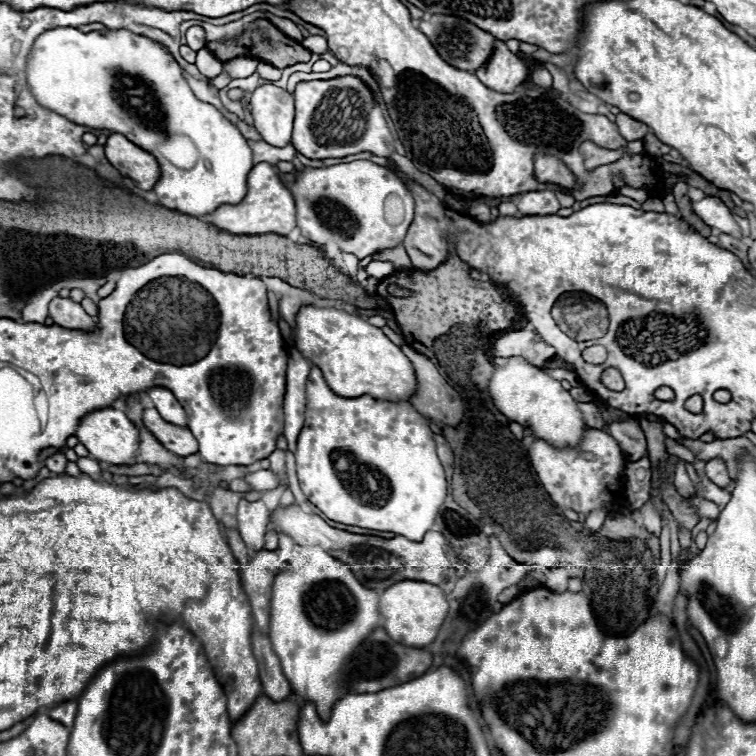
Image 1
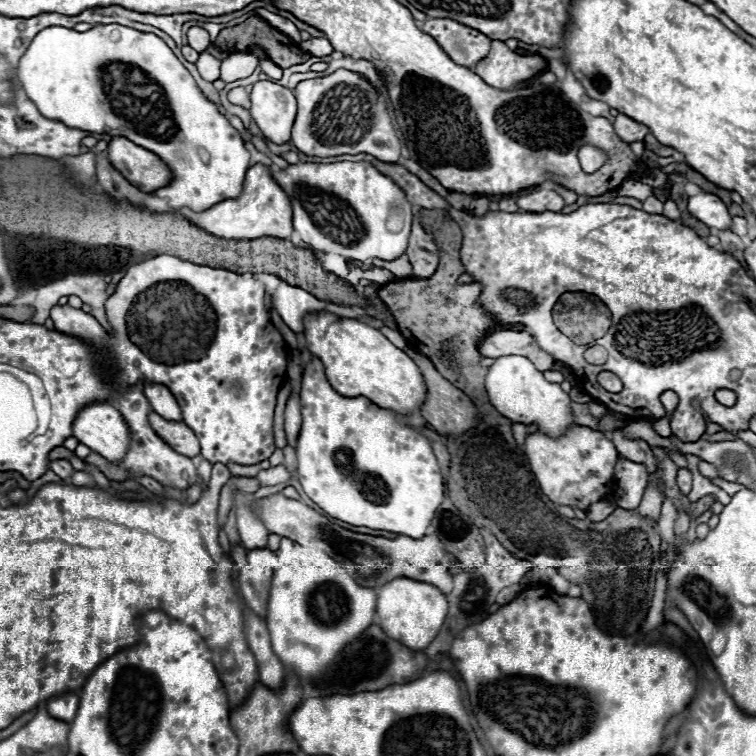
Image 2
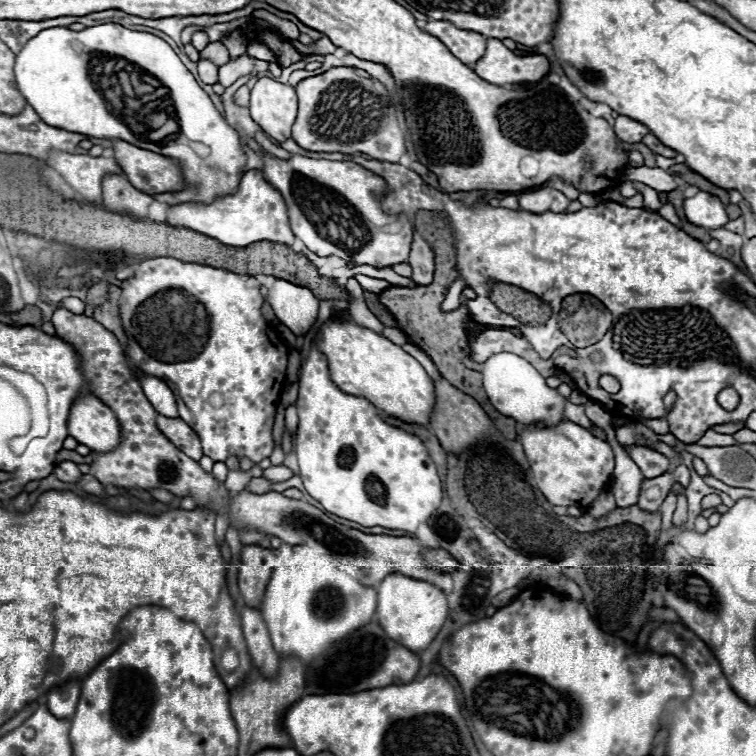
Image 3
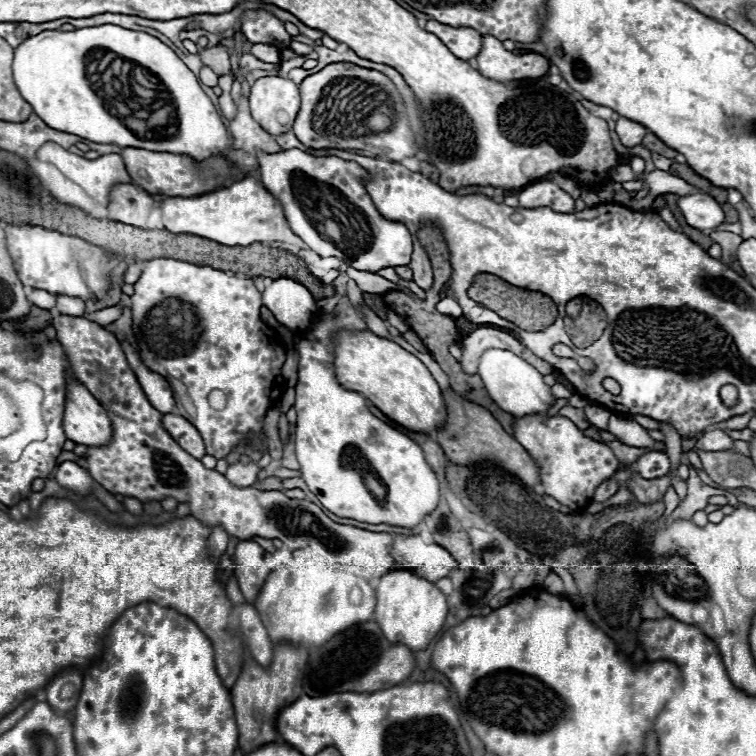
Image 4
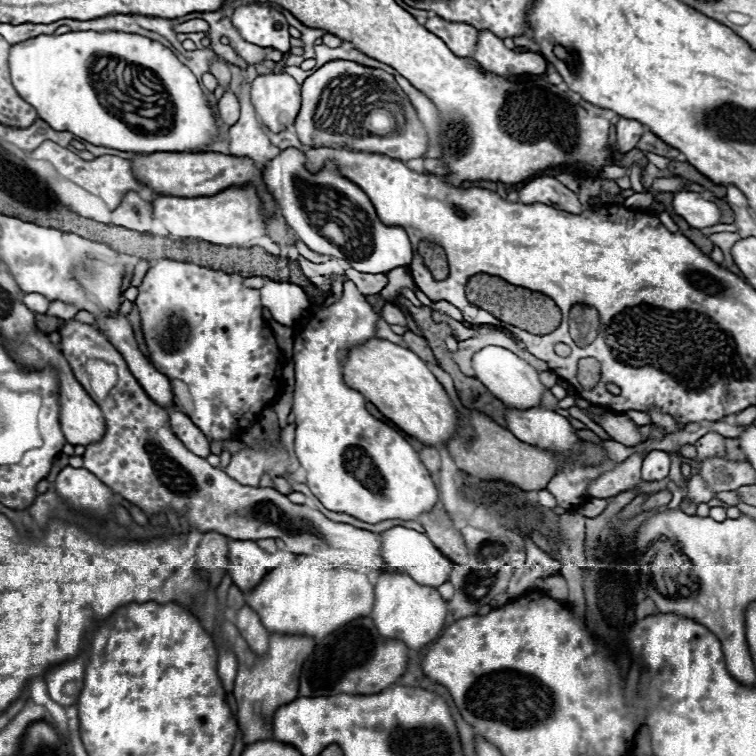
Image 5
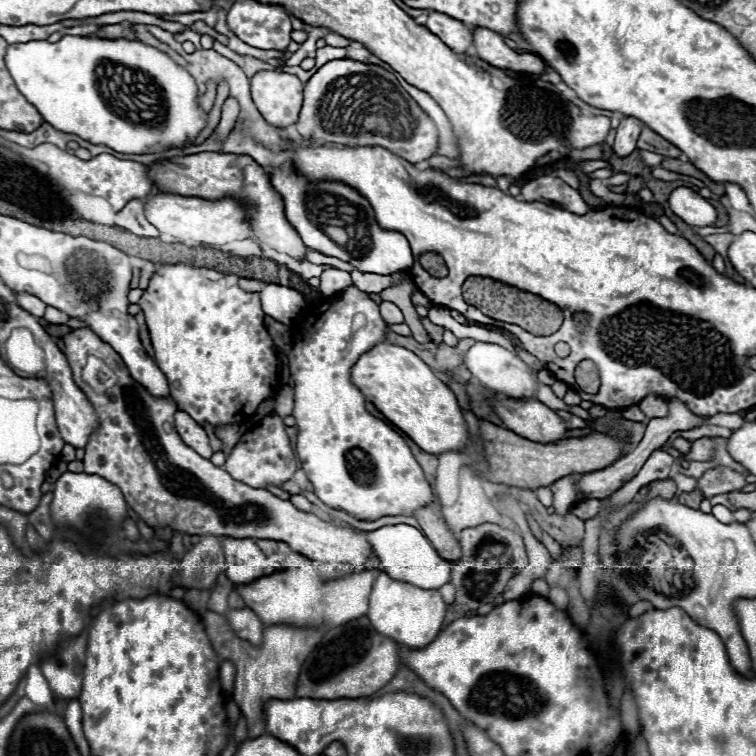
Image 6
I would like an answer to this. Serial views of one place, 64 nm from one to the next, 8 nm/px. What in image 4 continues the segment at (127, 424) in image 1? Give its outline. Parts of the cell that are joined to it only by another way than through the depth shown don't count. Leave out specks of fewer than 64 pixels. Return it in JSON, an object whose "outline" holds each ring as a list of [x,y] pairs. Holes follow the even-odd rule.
{"outline":[[[68,382],[64,432],[68,440],[86,446],[106,446],[112,440],[112,422],[102,404],[78,382]]]}

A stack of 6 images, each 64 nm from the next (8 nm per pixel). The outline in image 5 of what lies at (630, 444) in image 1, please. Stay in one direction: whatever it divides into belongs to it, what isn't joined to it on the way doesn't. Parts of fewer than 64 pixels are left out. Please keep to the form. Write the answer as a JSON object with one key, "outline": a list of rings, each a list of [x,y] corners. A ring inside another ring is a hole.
{"outline":[[[652,450],[646,454],[642,462],[642,480],[652,482],[652,480],[664,480],[670,470],[670,454],[662,450]]]}

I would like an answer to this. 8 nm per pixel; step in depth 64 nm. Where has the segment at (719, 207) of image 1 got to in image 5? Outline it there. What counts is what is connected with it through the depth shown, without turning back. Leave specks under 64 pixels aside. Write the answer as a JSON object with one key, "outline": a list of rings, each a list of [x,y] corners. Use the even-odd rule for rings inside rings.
{"outline":[[[678,192],[674,194],[674,210],[692,228],[708,228],[720,222],[720,208],[702,198],[698,192]]]}

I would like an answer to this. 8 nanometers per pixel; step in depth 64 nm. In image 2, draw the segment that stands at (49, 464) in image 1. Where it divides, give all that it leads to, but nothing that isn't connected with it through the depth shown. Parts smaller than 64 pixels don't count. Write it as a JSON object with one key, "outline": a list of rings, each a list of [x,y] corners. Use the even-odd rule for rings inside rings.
{"outline":[[[52,460],[50,470],[54,470],[60,478],[68,478],[72,474],[72,466],[68,460]]]}

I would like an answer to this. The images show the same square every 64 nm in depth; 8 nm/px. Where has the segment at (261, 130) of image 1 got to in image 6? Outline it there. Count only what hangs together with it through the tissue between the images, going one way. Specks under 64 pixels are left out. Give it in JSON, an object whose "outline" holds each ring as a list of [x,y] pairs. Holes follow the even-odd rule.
{"outline":[[[262,70],[252,76],[252,100],[274,128],[286,128],[298,120],[302,90],[304,84],[286,72]]]}

